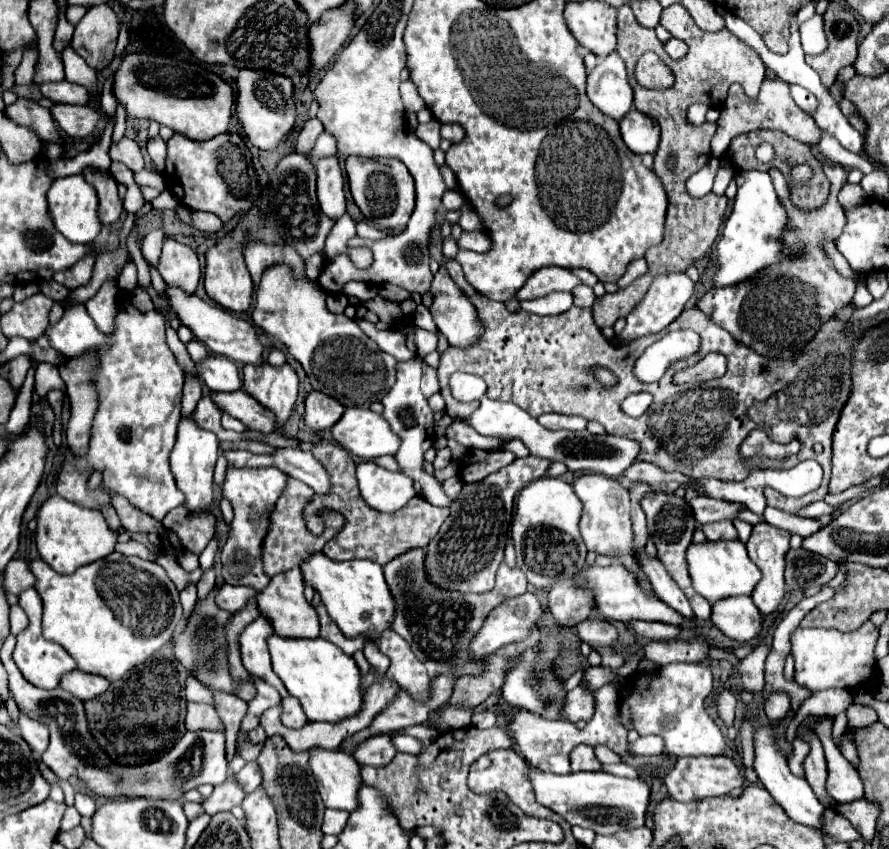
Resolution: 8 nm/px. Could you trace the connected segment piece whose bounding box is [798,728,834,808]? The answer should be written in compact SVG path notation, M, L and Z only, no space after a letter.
M804 728L804 732L798 734L800 738L808 740L810 744L810 752L804 760L804 772L806 772L806 780L810 784L810 788L816 792L816 798L826 806L826 808L834 808L834 800L828 796L824 784L826 784L826 758L824 758L824 750L822 750L822 744L820 740L814 736L814 732L808 732Z

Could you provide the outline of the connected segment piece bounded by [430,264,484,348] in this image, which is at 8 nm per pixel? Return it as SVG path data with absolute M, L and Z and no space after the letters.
M440 264L440 270L434 274L434 282L432 282L432 306L430 312L434 316L434 322L438 326L438 330L446 336L448 344L454 348L470 348L476 346L480 336L484 334L484 324L482 320L476 316L476 308L474 304L464 296L464 292L460 290L460 286L448 276L448 270L444 264Z

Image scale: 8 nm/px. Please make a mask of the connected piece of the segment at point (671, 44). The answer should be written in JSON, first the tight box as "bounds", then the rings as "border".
{"bounds":[664,38,688,60],"border":[[[670,38],[668,42],[664,42],[664,46],[666,46],[666,52],[668,52],[668,55],[674,60],[681,59],[688,52],[687,44],[678,38]]]}

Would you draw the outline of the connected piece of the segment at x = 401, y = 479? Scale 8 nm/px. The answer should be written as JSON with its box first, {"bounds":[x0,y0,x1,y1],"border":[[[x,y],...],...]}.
{"bounds":[356,462,416,512],"border":[[[374,462],[358,464],[356,478],[362,498],[380,512],[396,512],[416,496],[412,478],[380,468]]]}

